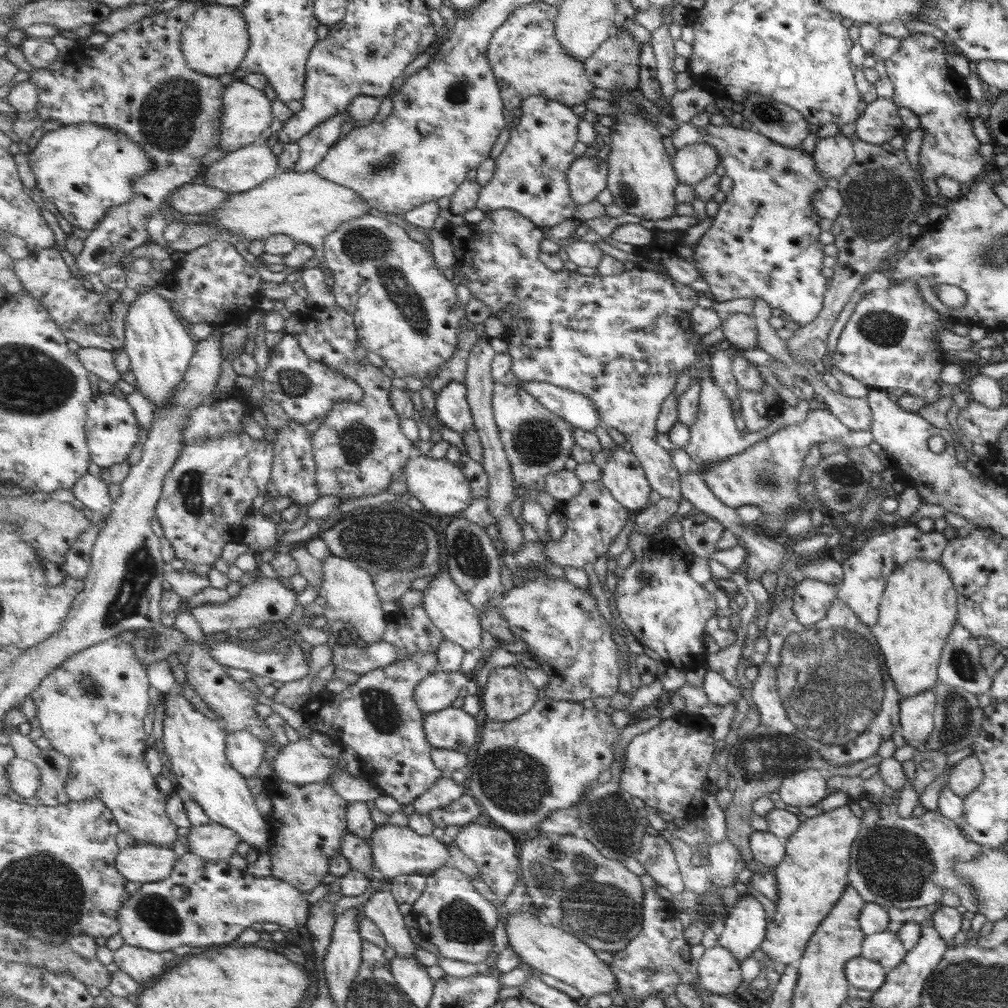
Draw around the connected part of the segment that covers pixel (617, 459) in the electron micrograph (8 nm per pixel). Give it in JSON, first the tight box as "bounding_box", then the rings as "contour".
{"bounding_box":[595,423,653,514],"contour":[[[605,423],[595,432],[600,435],[603,448],[612,450],[607,465],[602,469],[601,480],[624,506],[634,514],[640,513],[652,504],[650,496],[653,490],[643,462],[632,450],[626,452],[614,441]]]}

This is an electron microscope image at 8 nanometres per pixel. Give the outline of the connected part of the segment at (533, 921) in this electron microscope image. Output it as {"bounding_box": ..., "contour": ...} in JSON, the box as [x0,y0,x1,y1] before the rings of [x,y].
{"bounding_box":[507,902,619,999],"contour":[[[529,902],[514,911],[508,919],[507,934],[517,954],[538,971],[550,974],[579,988],[585,999],[597,994],[614,996],[619,992],[619,980],[608,962],[602,961],[584,939],[552,925],[543,917],[537,917],[529,908]]]}

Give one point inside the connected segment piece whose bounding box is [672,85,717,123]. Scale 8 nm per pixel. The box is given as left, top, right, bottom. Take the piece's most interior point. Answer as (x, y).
(687, 104)

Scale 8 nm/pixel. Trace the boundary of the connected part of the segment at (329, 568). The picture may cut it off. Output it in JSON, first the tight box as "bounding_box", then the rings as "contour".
{"bounding_box":[321,554,390,643],"contour":[[[333,554],[324,562],[324,586],[321,600],[325,608],[324,616],[330,624],[342,620],[354,628],[356,636],[367,643],[384,641],[390,621],[390,615],[384,610],[383,600],[379,596],[375,579],[368,570],[358,566],[356,562],[350,562],[346,558],[340,558]]]}

